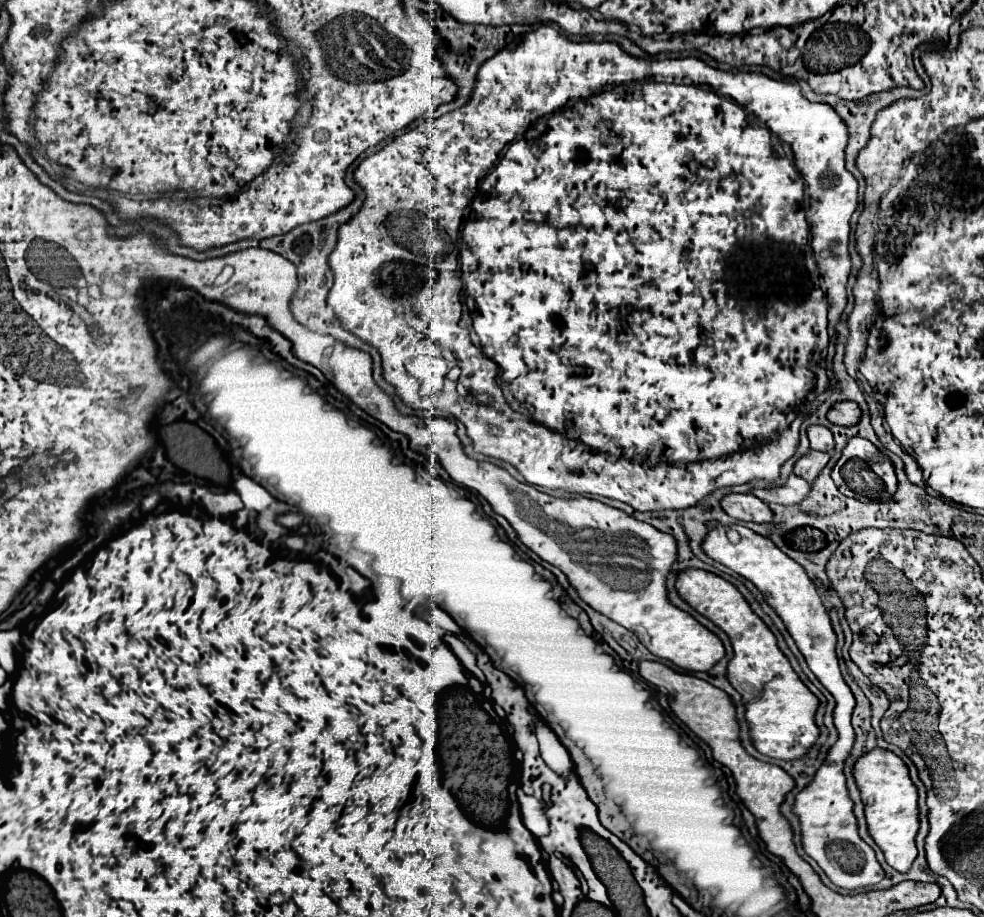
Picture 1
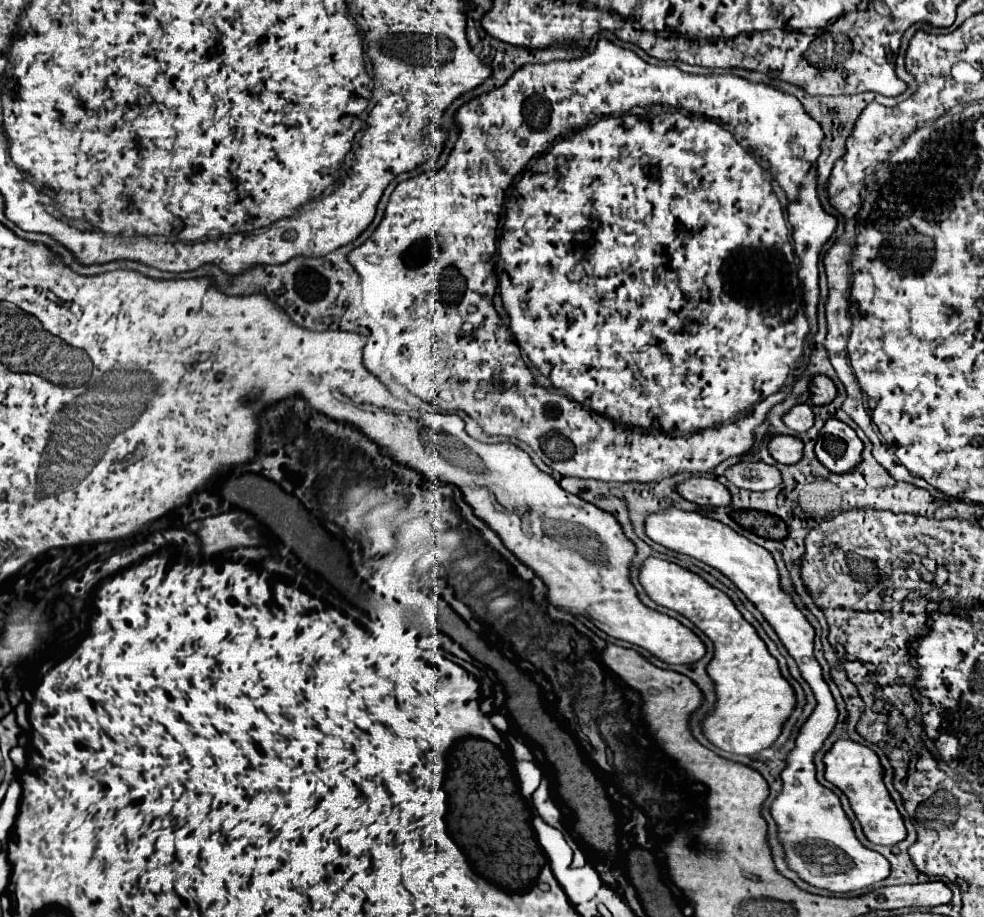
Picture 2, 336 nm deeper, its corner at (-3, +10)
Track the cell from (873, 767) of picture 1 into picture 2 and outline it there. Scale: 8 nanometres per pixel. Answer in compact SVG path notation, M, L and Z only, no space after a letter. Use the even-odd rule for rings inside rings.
M839 739L825 755L825 777L849 797L851 809L855 811L863 833L871 843L895 845L907 837L903 817L899 815L897 805L883 783L883 767L873 749L851 739Z

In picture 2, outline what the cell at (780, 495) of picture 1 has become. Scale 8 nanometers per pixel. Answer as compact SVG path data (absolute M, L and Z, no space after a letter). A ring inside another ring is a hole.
M763 461L757 463L737 463L725 471L725 477L739 489L749 491L769 491L775 489L783 479L781 471L775 465L767 465Z

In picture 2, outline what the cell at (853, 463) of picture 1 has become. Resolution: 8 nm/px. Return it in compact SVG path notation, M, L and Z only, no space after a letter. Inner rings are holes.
M829 419L819 431L815 455L831 473L843 475L861 465L863 441L843 421Z

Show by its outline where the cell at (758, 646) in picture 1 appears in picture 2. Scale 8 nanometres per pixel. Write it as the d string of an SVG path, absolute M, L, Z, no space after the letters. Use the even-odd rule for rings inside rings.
M651 557L643 563L639 581L657 605L685 615L715 643L715 655L707 671L715 681L719 701L715 711L703 721L705 737L719 749L739 755L755 755L771 747L793 713L797 697L755 627L743 619L735 603L723 591L677 563Z

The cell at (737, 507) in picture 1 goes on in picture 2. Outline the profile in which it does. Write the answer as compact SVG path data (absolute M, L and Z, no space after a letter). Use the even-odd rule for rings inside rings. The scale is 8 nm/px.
M693 477L677 485L679 493L697 505L713 505L713 507L725 507L731 503L731 493L725 485L721 485L715 479L705 477Z

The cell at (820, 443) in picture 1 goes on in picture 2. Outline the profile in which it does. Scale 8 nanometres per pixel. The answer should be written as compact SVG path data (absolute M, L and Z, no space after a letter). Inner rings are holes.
M795 405L789 413L783 415L783 423L793 429L795 433L805 433L813 427L815 423L815 415L811 411L809 405Z

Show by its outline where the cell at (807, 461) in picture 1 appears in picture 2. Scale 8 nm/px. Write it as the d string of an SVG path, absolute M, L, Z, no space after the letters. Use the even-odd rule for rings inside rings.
M775 435L769 441L769 453L777 463L797 463L803 459L803 441L793 435Z

